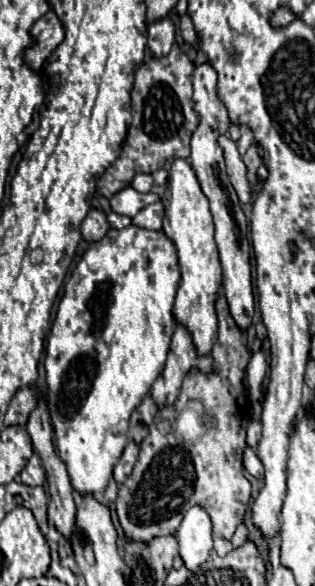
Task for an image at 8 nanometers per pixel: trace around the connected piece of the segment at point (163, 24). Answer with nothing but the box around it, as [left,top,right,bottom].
[148,17,174,57]

